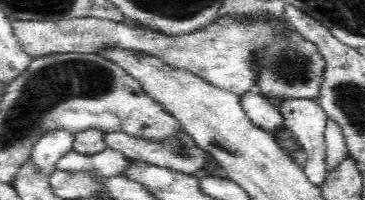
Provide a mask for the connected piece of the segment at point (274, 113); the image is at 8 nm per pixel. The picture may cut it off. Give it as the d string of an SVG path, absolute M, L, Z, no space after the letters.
M256 89L241 94L240 100L246 116L258 128L274 133L284 126L284 117L280 109L270 99L256 93Z

